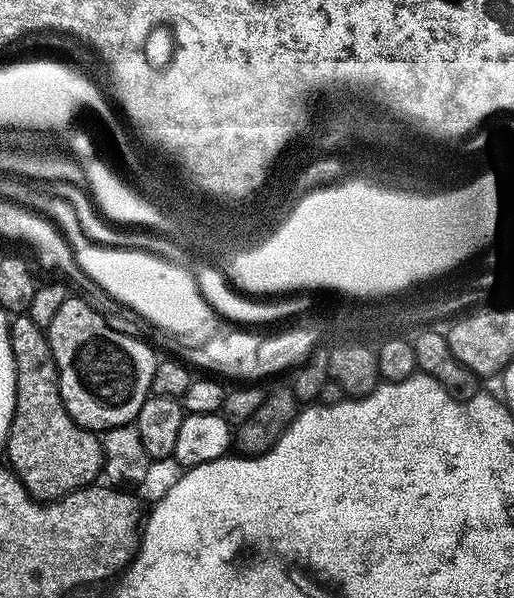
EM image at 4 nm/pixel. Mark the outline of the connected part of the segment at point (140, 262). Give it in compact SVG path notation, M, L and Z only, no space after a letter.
M74 220L62 228L66 241L70 244L79 268L98 287L106 290L116 301L130 306L148 321L149 325L172 334L215 333L219 326L216 312L206 302L200 290L195 273L189 268L156 256L150 252L130 246L108 248L95 244L82 233Z

